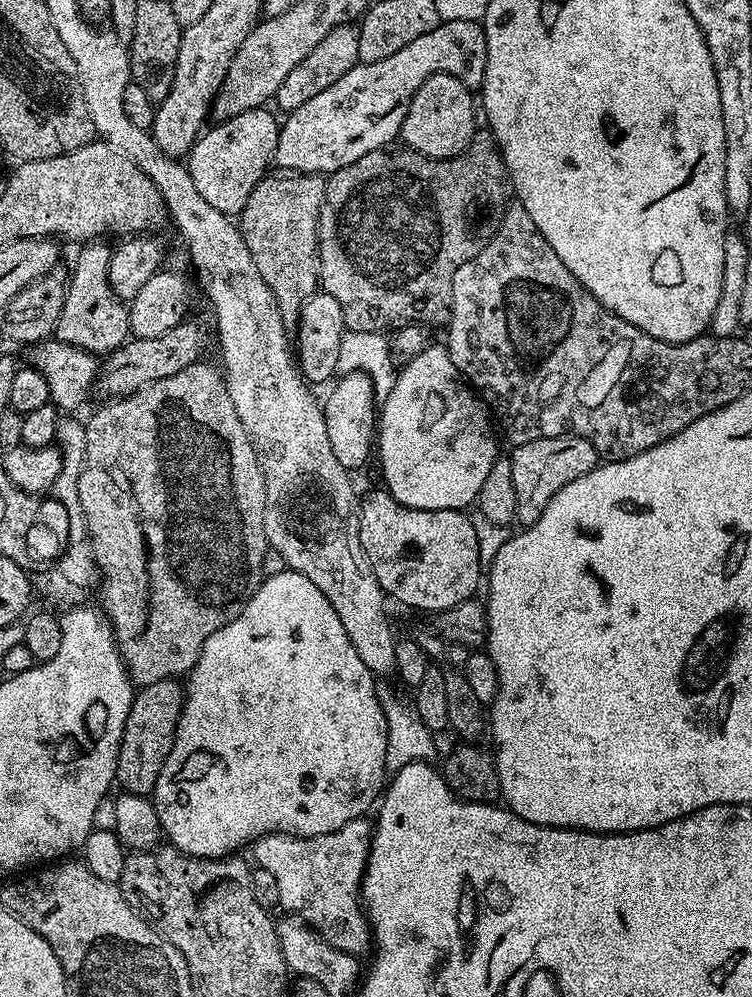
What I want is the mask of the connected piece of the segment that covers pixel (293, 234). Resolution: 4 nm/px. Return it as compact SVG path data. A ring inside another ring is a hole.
M265 174L250 190L238 227L258 266L258 274L270 286L278 310L286 322L300 319L302 307L318 291L316 225L324 201L325 177L320 174Z

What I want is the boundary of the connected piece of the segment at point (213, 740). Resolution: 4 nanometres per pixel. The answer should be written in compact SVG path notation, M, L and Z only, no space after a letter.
M291 570L265 576L250 602L246 602L242 614L227 620L218 630L214 630L214 634L210 634L210 638L206 638L206 646L202 646L198 662L186 677L184 705L176 723L174 746L162 766L162 774L158 774L154 793L154 803L167 843L188 856L197 856L199 860L219 860L221 856L239 853L243 844L244 847L251 845L260 836L330 834L338 830L338 826L346 826L346 822L361 819L367 813L364 811L372 803L373 807L385 791L386 777L389 775L386 762L386 714L380 705L376 680L377 677L368 669L366 662L358 658L358 650L354 650L354 642L350 642L346 626L342 626L342 618L338 618L334 606L330 606L330 598L326 598L326 594L322 594L322 590L318 590L310 578Z

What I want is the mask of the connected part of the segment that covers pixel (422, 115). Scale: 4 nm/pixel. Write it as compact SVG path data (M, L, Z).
M439 72L426 78L426 82L418 86L400 127L399 139L404 140L405 146L409 148L407 151L418 156L427 156L429 160L449 160L452 156L462 154L462 150L473 143L478 132L478 104L477 101L476 104L472 101L472 96L473 89L450 74Z

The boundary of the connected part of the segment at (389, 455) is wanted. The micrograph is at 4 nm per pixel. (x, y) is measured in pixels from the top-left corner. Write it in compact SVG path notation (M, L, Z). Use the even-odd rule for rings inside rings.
M429 344L418 355L411 357L404 369L395 373L392 381L392 388L388 391L387 396L383 397L382 407L378 412L378 456L380 452L380 472L384 475L383 487L391 494L395 500L402 506L412 509L465 509L469 507L476 498L477 493L482 488L483 480L490 474L496 457L500 454L500 449L496 446L494 438L494 426L492 418L482 400L477 393L463 380L460 372L453 364L453 360L449 356L448 349L445 345L435 346Z

